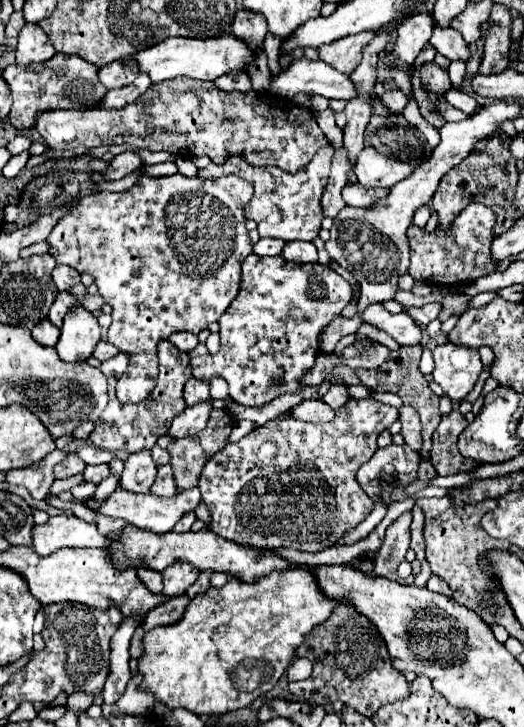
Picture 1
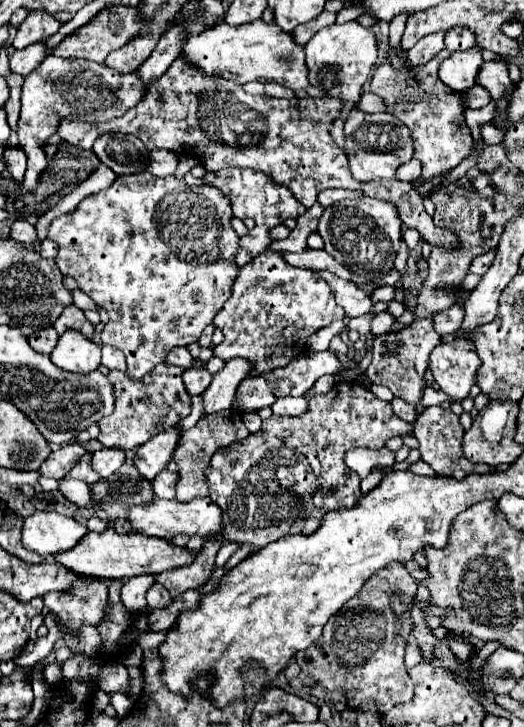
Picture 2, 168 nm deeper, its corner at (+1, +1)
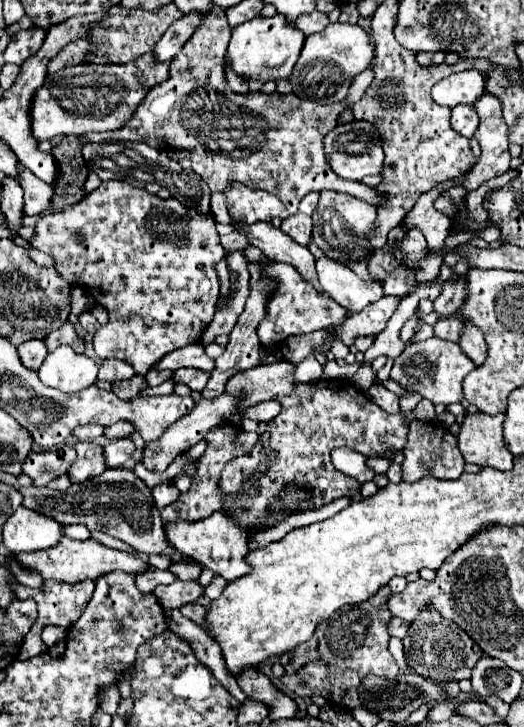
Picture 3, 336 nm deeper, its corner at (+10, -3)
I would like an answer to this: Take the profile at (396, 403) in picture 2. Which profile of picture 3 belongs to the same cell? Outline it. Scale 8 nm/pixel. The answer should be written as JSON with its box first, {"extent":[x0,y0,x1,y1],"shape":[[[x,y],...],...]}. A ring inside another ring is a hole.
{"extent":[368,383,400,413],"shape":[[[374,383],[374,385],[368,389],[368,397],[370,397],[376,405],[380,405],[384,411],[388,411],[388,413],[400,413],[398,397],[396,397],[392,391],[388,391],[386,387]]]}

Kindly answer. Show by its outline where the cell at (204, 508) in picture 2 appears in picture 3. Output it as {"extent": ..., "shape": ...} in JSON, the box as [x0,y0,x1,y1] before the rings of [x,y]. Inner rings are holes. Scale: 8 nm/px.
{"extent":[164,511,250,581],"shape":[[[216,511],[200,521],[186,521],[186,519],[168,521],[164,523],[164,535],[170,547],[178,549],[182,555],[192,557],[206,569],[212,569],[214,573],[222,575],[226,581],[238,579],[240,575],[246,575],[250,571],[246,563],[248,531],[240,531],[240,527],[236,527],[236,523],[232,523],[232,519],[228,519],[222,511]]]}

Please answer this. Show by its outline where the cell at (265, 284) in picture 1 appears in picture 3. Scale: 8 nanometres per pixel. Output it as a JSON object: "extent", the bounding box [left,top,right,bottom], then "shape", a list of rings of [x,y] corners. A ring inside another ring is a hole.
{"extent":[256,263,346,349],"shape":[[[268,263],[264,267],[264,273],[276,283],[276,287],[272,291],[272,297],[268,299],[266,315],[256,329],[262,347],[278,349],[280,343],[286,341],[288,337],[306,335],[316,329],[328,327],[332,323],[338,323],[346,315],[344,307],[340,307],[336,301],[320,299],[316,289],[310,283],[304,283],[304,279],[300,279],[300,275],[296,275],[296,271],[292,271],[292,267],[288,267],[284,263]]]}

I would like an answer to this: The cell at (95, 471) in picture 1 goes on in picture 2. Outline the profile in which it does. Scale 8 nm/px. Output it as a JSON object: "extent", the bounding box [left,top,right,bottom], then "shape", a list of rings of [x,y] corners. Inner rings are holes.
{"extent":[93,449,125,479],"shape":[[[101,449],[93,453],[93,469],[105,479],[109,475],[113,475],[113,471],[117,471],[121,465],[125,463],[125,453],[121,449]]]}

